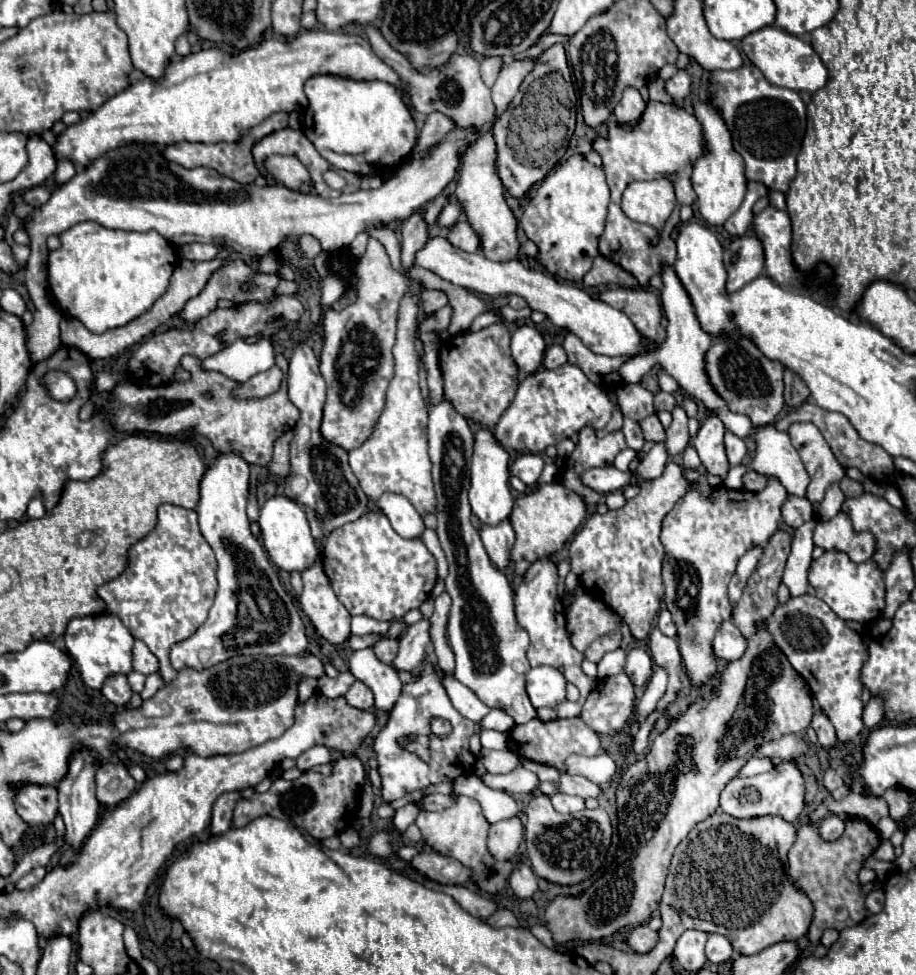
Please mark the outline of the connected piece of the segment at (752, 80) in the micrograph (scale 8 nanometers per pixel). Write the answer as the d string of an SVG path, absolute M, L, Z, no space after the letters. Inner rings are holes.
M745 64L733 72L715 70L711 74L709 98L733 134L733 146L745 160L747 180L765 182L765 186L785 194L795 178L795 158L805 136L805 104L799 94L767 82L757 66Z

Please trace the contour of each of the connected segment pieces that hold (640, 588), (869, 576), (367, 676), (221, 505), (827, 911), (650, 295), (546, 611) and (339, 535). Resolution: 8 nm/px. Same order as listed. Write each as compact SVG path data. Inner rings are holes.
M667 462L663 474L643 482L639 496L629 500L623 508L589 516L569 546L571 566L577 578L581 578L583 590L625 618L639 644L649 636L651 620L655 620L665 592L661 578L661 564L665 558L663 544L659 542L661 520L691 488L697 488L703 496L711 496L713 490L705 474L697 480L687 480L679 464Z
M827 550L823 556L811 562L809 566L809 584L815 590L815 596L821 598L827 606L833 606L833 612L839 618L853 620L859 624L867 624L883 618L885 610L885 580L883 570L873 560L865 560L861 564L851 562L845 552Z
M373 648L353 652L349 660L349 670L357 680L371 688L375 696L375 710L391 712L403 686L397 672L389 664L379 662L373 654Z
M225 452L221 454L215 464L207 466L203 478L201 478L201 500L197 504L197 514L199 514L199 528L207 544L213 548L219 570L217 570L217 580L219 588L215 594L215 602L209 610L209 618L205 624L187 640L177 642L177 646L171 648L171 666L179 672L183 668L193 668L193 670L205 670L213 664L219 664L223 660L229 660L237 654L301 654L307 650L307 636L305 636L305 626L295 610L293 598L285 592L285 588L279 582L279 576L265 552L265 548L259 544L257 538L253 538L249 530L249 518L247 518L247 488L249 488L249 474L251 468L245 462L245 458L239 452Z
M849 817L846 823L845 832L839 840L827 842L819 836L819 830L813 824L803 824L797 834L797 842L789 850L789 874L793 878L793 884L797 890L805 892L807 898L813 902L815 918L809 928L809 940L820 942L823 930L843 930L849 926L857 926L867 914L865 908L865 894L857 880L859 870L863 868L863 860L871 856L877 846L881 844L881 836L877 828L868 826L865 828L860 824L857 817ZM841 910L847 912L847 920L841 920Z
M617 288L603 292L601 300L625 312L641 334L657 342L665 340L665 328L661 326L661 302L655 292L643 288Z
M551 558L535 560L527 570L525 580L519 584L519 588L515 592L515 614L517 614L519 626L525 628L531 638L529 652L527 652L531 666L539 666L539 664L547 664L547 666L555 666L555 668L561 666L567 682L571 682L579 688L577 702L563 702L561 706L557 706L559 718L575 718L581 714L581 708L583 708L589 692L593 690L593 678L589 678L581 670L583 654L577 652L569 642L569 634L565 628L565 608L563 608L561 596L557 594L557 580L559 580L557 564Z
M367 512L357 522L335 528L325 538L323 566L349 614L365 614L375 620L401 618L409 610L419 608L437 580L437 564L425 544L401 538L381 512Z

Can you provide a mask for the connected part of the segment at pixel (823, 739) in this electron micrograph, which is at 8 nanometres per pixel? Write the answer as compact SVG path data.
M815 712L811 726L815 728L815 732L817 732L817 738L819 738L819 744L821 744L821 746L825 746L825 748L827 748L827 746L835 744L837 736L835 736L833 724L829 722L829 718L827 718L823 712Z

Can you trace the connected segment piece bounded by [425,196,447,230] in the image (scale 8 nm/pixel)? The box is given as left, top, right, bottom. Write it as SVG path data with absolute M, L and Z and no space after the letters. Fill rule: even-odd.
M439 196L439 198L435 198L435 200L427 206L427 210L425 210L425 222L427 222L427 228L429 228L429 230L435 226L437 216L439 216L439 212L443 210L445 204L447 204L447 198L445 198L445 196Z

